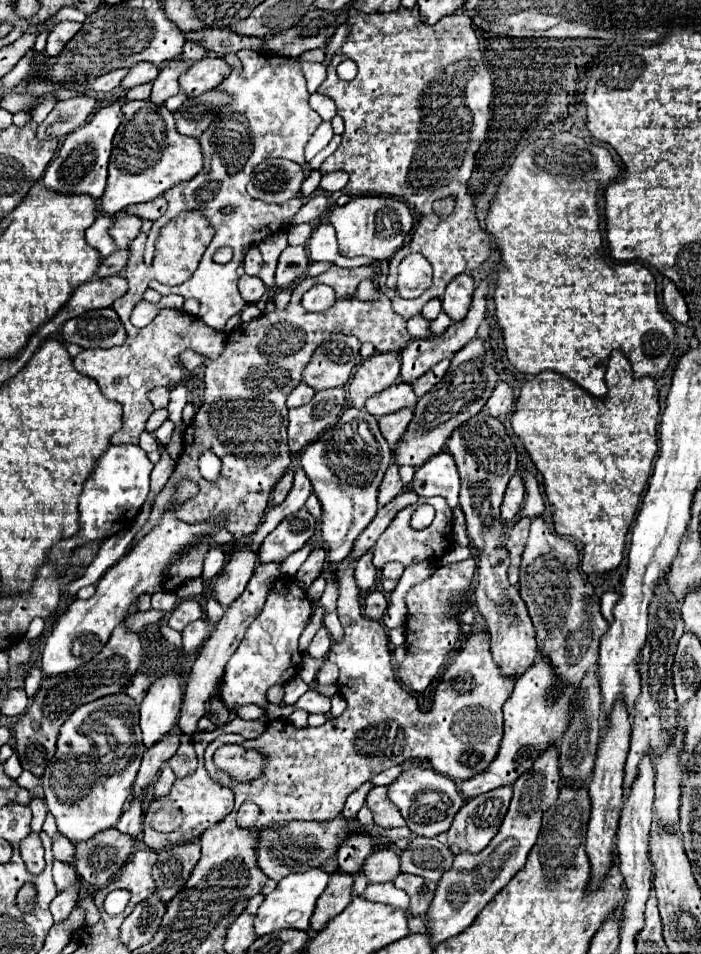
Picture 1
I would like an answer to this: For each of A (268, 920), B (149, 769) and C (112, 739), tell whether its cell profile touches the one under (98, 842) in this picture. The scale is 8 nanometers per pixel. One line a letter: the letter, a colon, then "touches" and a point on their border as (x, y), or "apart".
A: apart
B: apart
C: touches (95, 835)

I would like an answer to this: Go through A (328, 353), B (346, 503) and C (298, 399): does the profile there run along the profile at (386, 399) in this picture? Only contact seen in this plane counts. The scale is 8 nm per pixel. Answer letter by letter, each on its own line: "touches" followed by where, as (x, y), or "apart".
A: apart
B: touches (370, 413)
C: apart

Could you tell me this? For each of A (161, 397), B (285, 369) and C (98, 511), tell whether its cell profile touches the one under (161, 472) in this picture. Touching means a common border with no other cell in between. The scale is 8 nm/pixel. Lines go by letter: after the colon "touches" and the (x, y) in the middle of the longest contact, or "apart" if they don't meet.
A: apart
B: touches (166, 481)
C: touches (149, 481)

